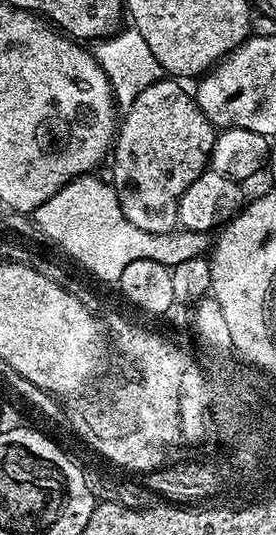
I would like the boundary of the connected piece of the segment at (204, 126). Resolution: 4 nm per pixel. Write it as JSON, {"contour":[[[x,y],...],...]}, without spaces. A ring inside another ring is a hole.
{"contour":[[[158,80],[139,95],[126,111],[127,119],[122,119],[116,142],[113,146],[113,159],[110,163],[113,172],[113,187],[121,210],[137,228],[149,233],[169,233],[179,213],[179,204],[184,194],[203,177],[209,166],[209,156],[215,147],[217,127],[201,112],[198,102],[190,93],[182,90],[175,80]]]}

